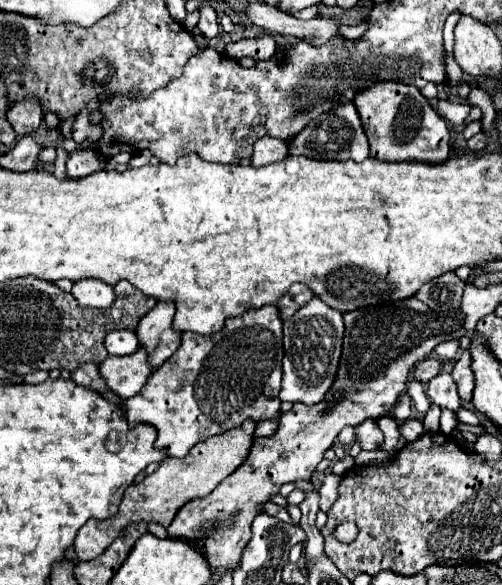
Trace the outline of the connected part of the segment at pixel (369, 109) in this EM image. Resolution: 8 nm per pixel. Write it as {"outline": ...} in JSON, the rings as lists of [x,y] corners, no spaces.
{"outline":[[[394,80],[376,82],[368,92],[354,96],[356,110],[362,118],[370,140],[370,156],[382,162],[424,162],[444,164],[450,156],[450,130],[446,120],[430,106],[416,86]]]}

